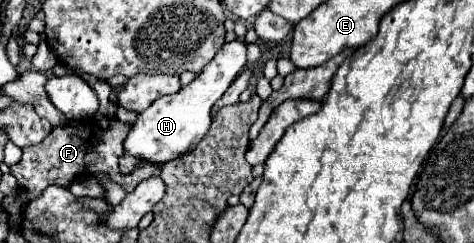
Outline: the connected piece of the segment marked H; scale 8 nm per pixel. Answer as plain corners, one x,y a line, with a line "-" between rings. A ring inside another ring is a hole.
232,41
224,43
224,47
216,53
216,57
200,71
200,75
182,87
178,93
158,97
150,109
142,111
130,129
124,141
124,155
120,159
122,173
128,173
136,167
136,161
148,159
154,163
166,163
170,159
178,159
186,151
192,151
210,127
210,109
212,105
226,93
228,85
238,77
242,67
246,65
246,43

